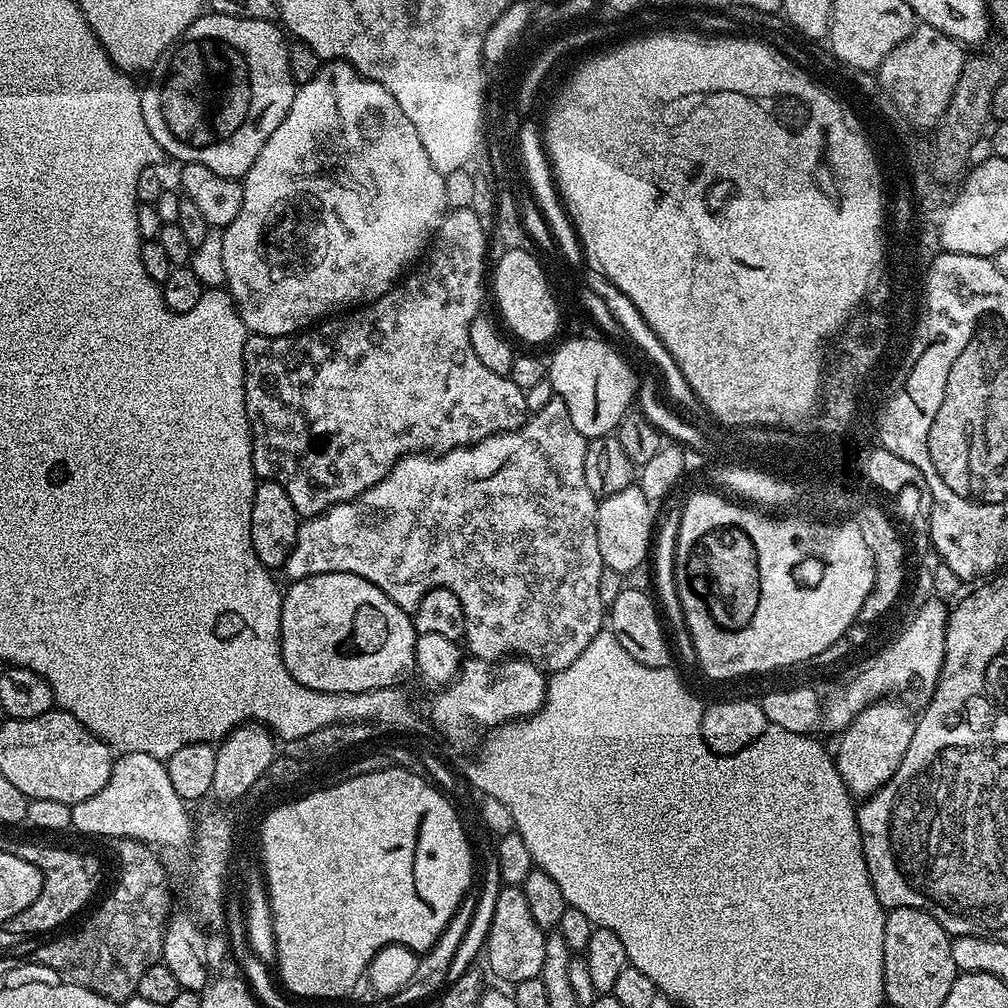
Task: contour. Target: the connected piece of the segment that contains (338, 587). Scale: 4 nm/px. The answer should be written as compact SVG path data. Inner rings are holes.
M331 572L330 574L314 574L310 578L293 580L287 585L283 593L282 618L280 619L280 653L282 662L286 662L286 670L299 684L306 686L310 692L365 692L366 690L378 690L379 688L395 688L403 685L403 680L408 680L416 672L416 659L414 658L414 646L418 635L416 627L412 625L412 617L402 610L374 582L366 578L358 578L358 574L346 574L345 572Z

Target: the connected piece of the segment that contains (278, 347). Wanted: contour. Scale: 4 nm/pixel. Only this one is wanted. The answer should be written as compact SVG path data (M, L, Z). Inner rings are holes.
M475 207L454 208L444 213L444 221L432 237L422 259L384 295L355 310L345 311L335 318L323 322L291 336L249 335L244 347L244 397L248 411L248 424L252 428L252 465L260 480L273 480L290 494L294 510L302 518L317 516L333 508L335 504L344 504L360 496L370 486L382 482L391 468L403 456L413 454L439 454L455 448L466 448L477 444L499 432L512 432L524 425L529 415L524 397L525 389L519 388L508 376L494 374L486 370L478 357L474 355L474 346L470 346L470 322L481 315L484 304L484 255L488 252L488 236L484 233L484 224L476 213Z

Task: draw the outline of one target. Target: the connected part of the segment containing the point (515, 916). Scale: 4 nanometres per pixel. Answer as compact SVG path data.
M504 886L499 890L492 904L492 921L488 924L487 971L492 971L500 980L509 980L509 985L514 986L526 978L540 975L542 958L546 958L546 932L530 915L530 902L526 902L523 887Z

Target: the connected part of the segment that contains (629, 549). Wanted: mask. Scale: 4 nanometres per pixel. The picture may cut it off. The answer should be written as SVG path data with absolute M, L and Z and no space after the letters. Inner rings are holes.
M638 486L618 490L618 494L603 497L596 505L596 533L598 550L602 550L602 562L605 568L627 574L635 568L645 567L654 543L653 501L642 494Z

